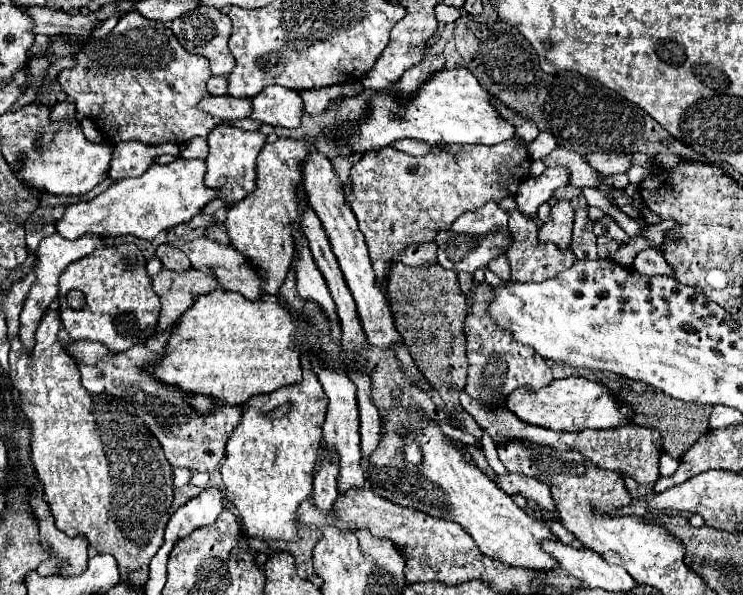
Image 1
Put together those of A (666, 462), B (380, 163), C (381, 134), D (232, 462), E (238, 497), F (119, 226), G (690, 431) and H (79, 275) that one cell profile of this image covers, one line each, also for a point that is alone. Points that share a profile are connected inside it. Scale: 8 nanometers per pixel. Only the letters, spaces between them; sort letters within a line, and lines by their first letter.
A
B
C
D E
F
G
H

